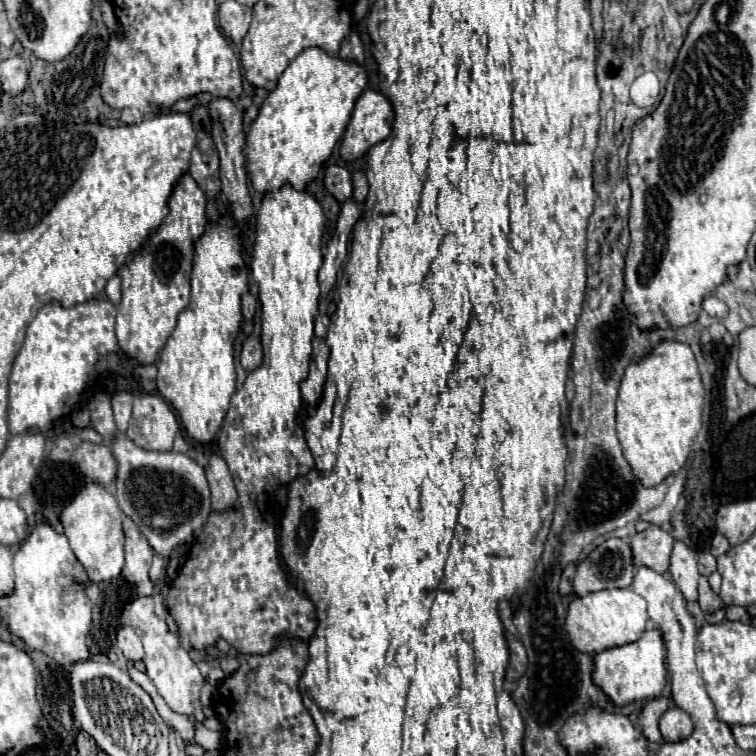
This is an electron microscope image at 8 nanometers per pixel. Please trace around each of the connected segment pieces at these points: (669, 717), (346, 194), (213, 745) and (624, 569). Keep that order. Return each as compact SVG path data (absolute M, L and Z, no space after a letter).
M670 708L660 718L660 732L666 742L680 742L694 730L690 716L680 708Z
M328 166L326 176L324 176L324 186L326 190L340 202L344 204L348 198L352 198L352 178L350 172L342 166Z
M198 728L196 732L196 742L200 742L206 750L218 750L220 742L222 742L222 734L208 734L208 728Z
M610 538L584 558L574 576L574 592L586 596L604 588L628 588L632 584L634 560L628 538Z

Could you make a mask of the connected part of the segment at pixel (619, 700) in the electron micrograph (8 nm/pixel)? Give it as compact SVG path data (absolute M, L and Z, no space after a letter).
M652 628L642 634L640 640L624 646L604 650L594 656L594 684L614 702L616 708L638 700L658 698L666 684L666 666L664 666L664 644L660 630Z

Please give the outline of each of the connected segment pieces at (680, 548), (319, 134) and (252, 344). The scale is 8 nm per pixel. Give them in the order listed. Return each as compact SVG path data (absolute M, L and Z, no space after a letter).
M676 542L670 558L670 572L674 584L680 588L686 600L696 600L698 594L698 566L696 566L696 552L688 548L684 542Z
M308 48L290 62L278 80L278 88L268 94L246 132L246 174L260 198L286 184L292 184L294 190L306 190L318 178L322 164L344 134L364 86L366 70L362 66L332 58L320 48Z
M246 336L246 340L242 342L242 350L240 350L240 364L244 370L256 370L262 362L262 344L260 338L256 336Z

